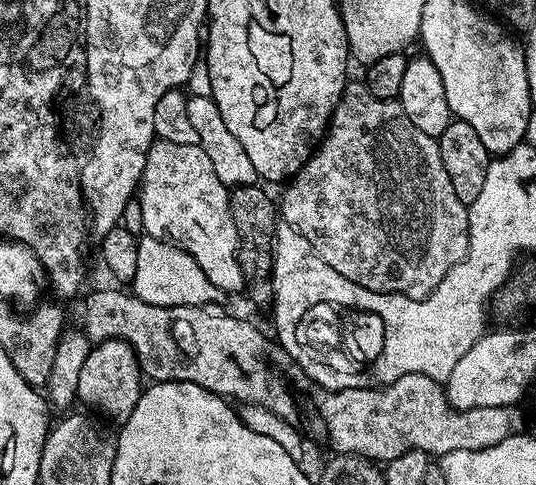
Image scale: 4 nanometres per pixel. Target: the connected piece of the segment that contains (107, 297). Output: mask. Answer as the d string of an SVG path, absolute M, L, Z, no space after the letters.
M102 289L86 301L82 309L82 325L91 342L127 341L138 357L138 365L151 382L183 381L196 383L223 399L233 399L248 405L263 405L268 411L293 422L294 397L270 366L270 345L254 325L233 317L228 310L217 305L153 305L144 303L133 292L121 293L118 289Z

